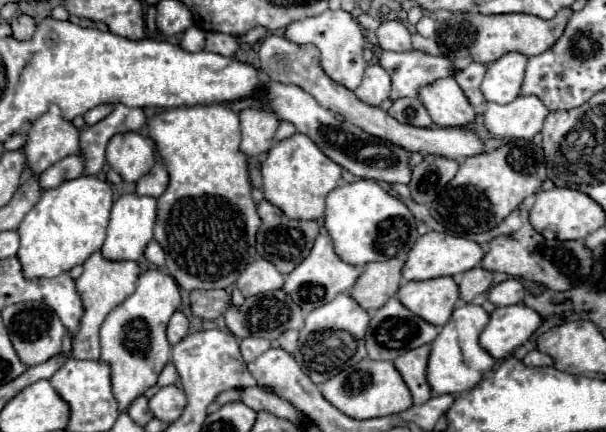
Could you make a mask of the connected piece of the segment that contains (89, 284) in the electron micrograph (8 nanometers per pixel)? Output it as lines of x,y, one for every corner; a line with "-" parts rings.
94,253
84,263
84,273
76,281
76,291
80,293
82,305
84,305
84,317
80,319
80,329
72,333
72,359
98,359
100,357
100,345
98,345
98,329
104,321
104,317
120,305
126,297
130,297
136,289
136,281
140,275
140,267
132,261
116,263
106,261
100,253

